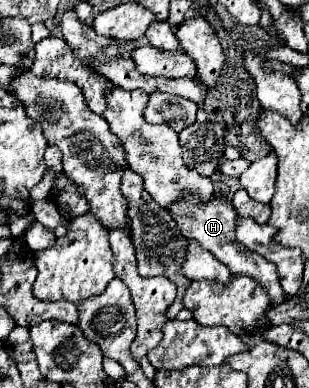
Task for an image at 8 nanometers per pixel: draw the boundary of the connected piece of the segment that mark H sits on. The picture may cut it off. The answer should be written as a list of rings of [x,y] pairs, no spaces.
[[[186,194],[184,200],[180,200],[178,204],[174,204],[170,208],[170,214],[176,220],[182,236],[186,236],[190,240],[196,240],[202,248],[210,250],[220,262],[224,262],[228,266],[232,276],[240,276],[240,274],[250,276],[256,284],[266,288],[272,306],[278,306],[282,302],[282,286],[278,282],[278,272],[276,272],[274,264],[268,262],[268,260],[262,260],[262,256],[242,248],[242,244],[236,242],[236,238],[234,238],[234,222],[236,222],[238,214],[236,214],[236,210],[230,206],[230,202],[226,198],[222,198],[222,200],[210,198],[208,204],[200,204],[198,200],[192,200],[190,194]]]

